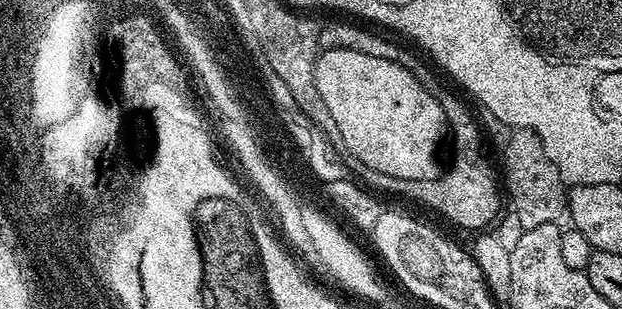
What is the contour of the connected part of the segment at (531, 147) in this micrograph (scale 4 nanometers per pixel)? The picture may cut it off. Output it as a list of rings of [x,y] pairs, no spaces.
[[[530,128],[512,131],[508,144],[501,149],[501,156],[503,156],[501,184],[505,189],[506,199],[507,196],[511,199],[510,211],[515,212],[517,218],[521,218],[523,229],[562,221],[569,192],[565,187],[563,175],[545,154],[545,146],[539,135]]]

